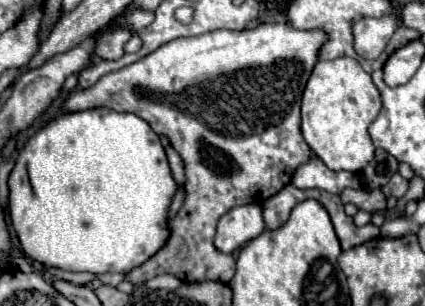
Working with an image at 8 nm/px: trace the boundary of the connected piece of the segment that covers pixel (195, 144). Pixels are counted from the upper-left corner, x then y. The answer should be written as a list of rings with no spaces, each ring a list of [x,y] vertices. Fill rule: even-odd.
[[[262,23],[244,31],[210,31],[198,37],[180,37],[124,69],[104,75],[90,89],[70,93],[64,105],[66,111],[110,107],[140,115],[158,135],[170,139],[186,167],[186,201],[170,219],[168,243],[144,265],[132,269],[126,281],[142,285],[158,275],[174,275],[184,283],[228,283],[234,277],[236,259],[214,247],[216,223],[234,205],[254,203],[254,195],[258,203],[264,203],[292,181],[300,165],[310,161],[310,147],[300,133],[300,97],[324,39],[322,31],[298,31],[290,29],[288,23]]]

